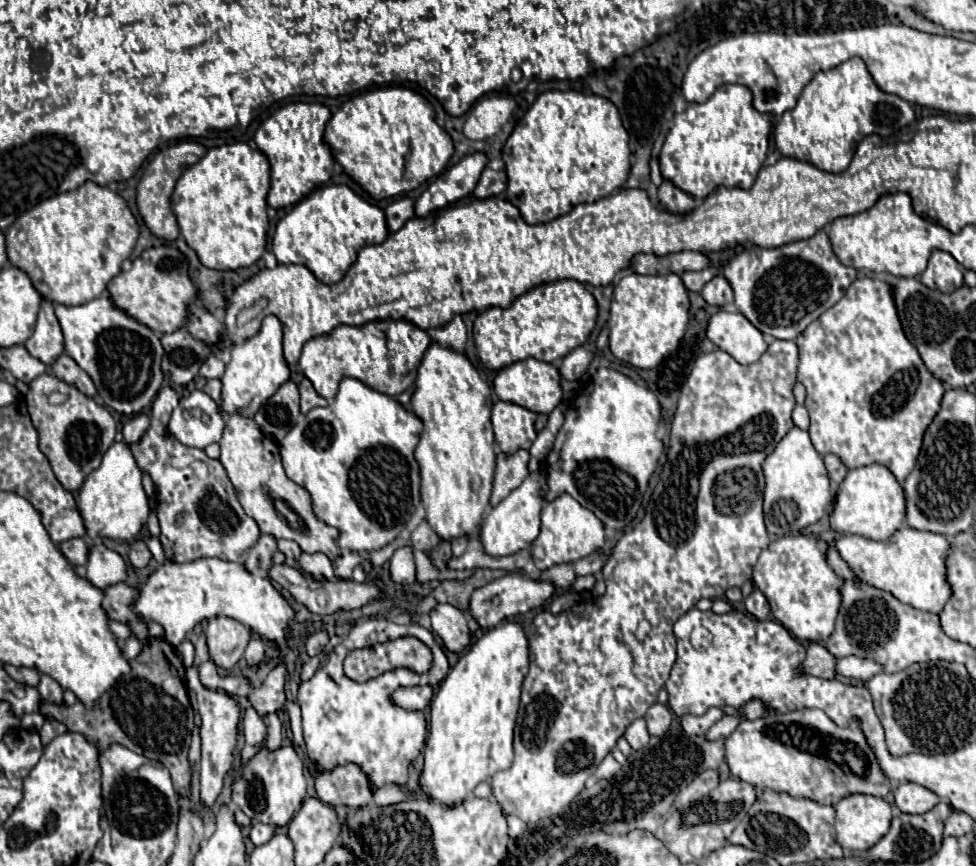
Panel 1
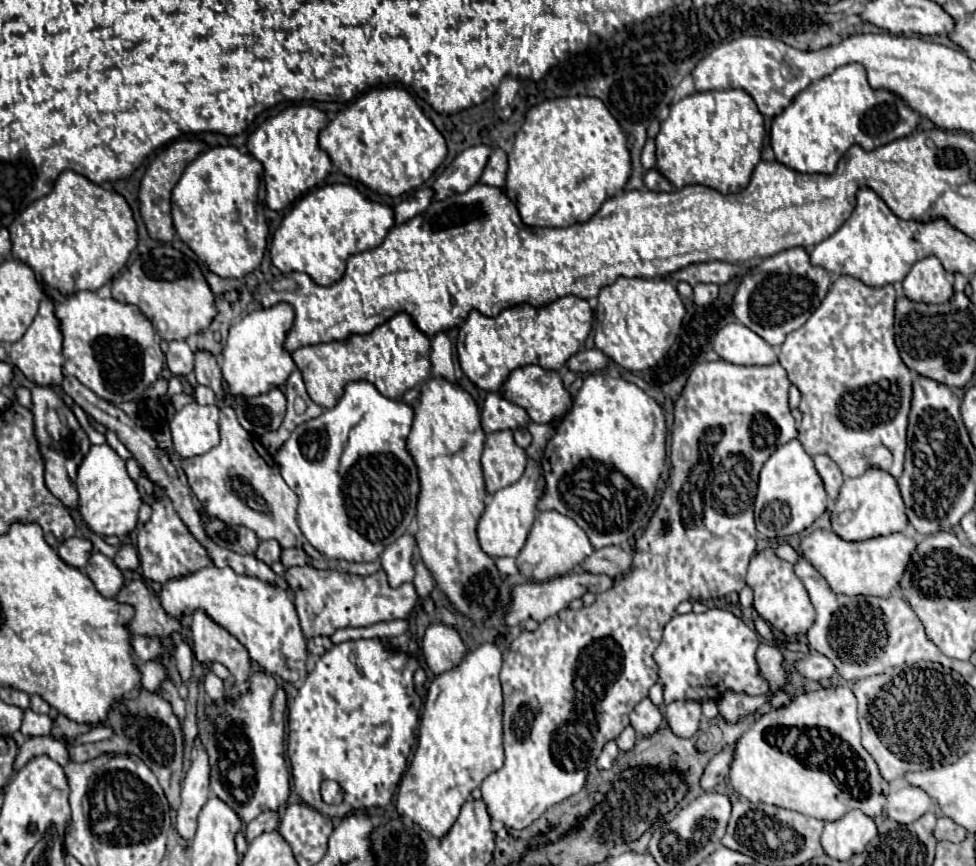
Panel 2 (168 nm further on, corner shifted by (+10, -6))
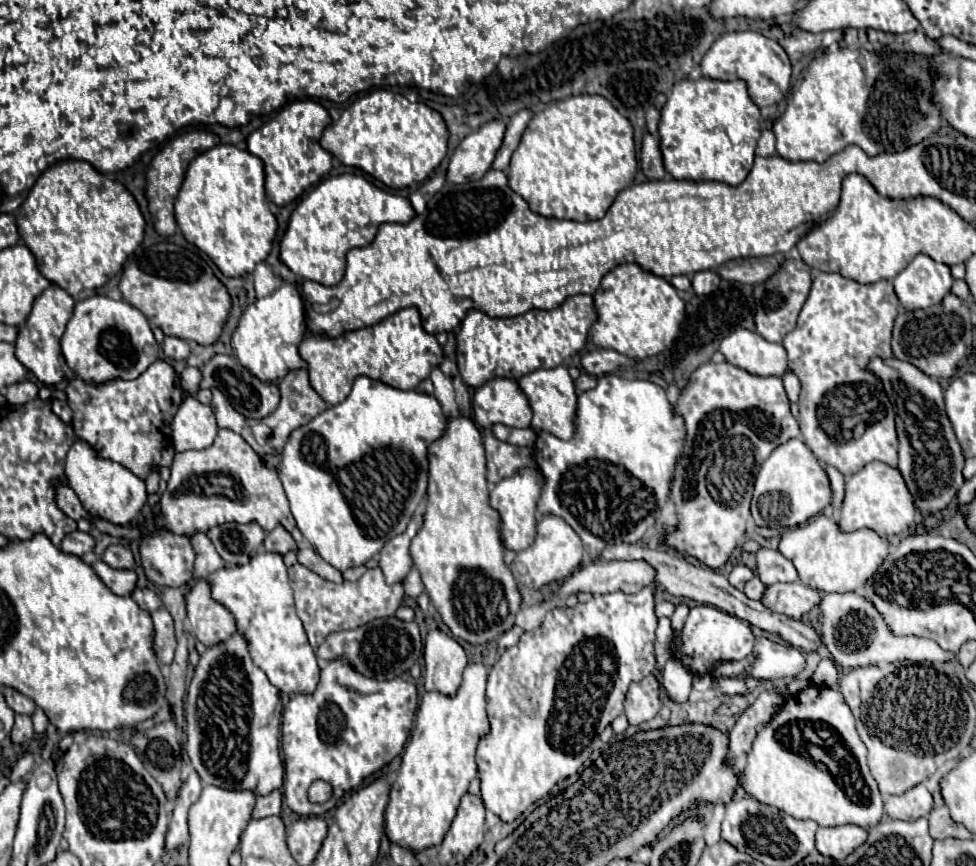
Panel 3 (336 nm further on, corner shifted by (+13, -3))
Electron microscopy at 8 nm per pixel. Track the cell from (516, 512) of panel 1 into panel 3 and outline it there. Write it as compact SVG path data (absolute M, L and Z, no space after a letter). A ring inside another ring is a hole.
M523 468L519 470L515 476L501 480L493 490L491 490L491 506L495 510L499 510L501 518L503 518L503 542L507 550L523 550L527 546L531 546L531 542L535 542L535 526L537 526L537 518L535 518L535 510L537 510L537 500L543 488L543 474L537 468Z

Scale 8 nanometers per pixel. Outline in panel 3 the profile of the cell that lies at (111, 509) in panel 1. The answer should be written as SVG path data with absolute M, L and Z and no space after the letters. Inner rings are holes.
M75 442L71 450L67 452L65 462L65 474L69 480L69 486L75 490L77 498L85 506L89 514L95 514L99 518L105 518L113 524L129 524L137 518L143 504L147 502L147 490L145 482L131 474L125 466L97 458L95 452L85 442Z

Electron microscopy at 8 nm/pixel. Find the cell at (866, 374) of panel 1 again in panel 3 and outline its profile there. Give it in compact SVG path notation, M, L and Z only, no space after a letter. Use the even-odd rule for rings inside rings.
M817 272L813 276L807 302L801 308L797 326L783 340L783 348L787 350L787 358L789 358L789 370L795 372L801 380L799 426L801 426L803 442L823 464L837 468L843 476L853 476L873 460L885 462L889 466L897 466L899 440L895 434L893 406L887 394L883 392L883 388L879 386L877 378L865 370L869 358L875 358L877 354L881 358L893 356L891 330L893 330L893 320L897 316L897 308L899 308L899 300L895 298L895 290L887 280L861 284L851 278L843 278L839 274ZM855 430L863 430L863 434L855 436Z

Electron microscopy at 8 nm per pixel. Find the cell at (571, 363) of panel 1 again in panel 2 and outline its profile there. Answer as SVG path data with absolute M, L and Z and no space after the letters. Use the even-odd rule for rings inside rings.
M582 349L566 361L566 367L574 373L580 373L580 365L582 365L582 373L594 373L606 365L606 355L598 349L592 349L592 351Z

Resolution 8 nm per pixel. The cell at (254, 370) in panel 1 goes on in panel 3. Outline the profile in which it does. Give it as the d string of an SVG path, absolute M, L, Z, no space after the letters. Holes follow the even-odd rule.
M281 282L281 286L265 296L265 298L257 298L253 304L249 304L239 320L239 326L231 338L233 344L233 352L237 356L237 360L241 362L241 366L245 366L253 376L257 376L263 382L277 382L283 376L287 376L291 370L299 370L299 368L307 368L307 362L299 356L299 344L305 338L305 330L307 330L307 306L305 306L305 298L301 294L301 284L299 282Z

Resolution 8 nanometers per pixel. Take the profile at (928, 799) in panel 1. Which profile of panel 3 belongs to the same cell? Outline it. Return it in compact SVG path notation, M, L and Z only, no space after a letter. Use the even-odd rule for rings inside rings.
M923 784L911 788L901 796L887 796L883 802L885 814L897 820L917 820L927 816L933 808L933 796Z

